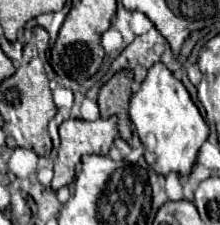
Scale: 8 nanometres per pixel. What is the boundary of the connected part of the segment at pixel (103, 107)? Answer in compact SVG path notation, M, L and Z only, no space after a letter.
M118 71L106 85L102 85L98 93L98 107L100 107L100 117L118 117L118 131L124 141L130 141L132 137L132 123L128 117L128 103L132 97L130 91L132 83L132 73L130 71Z

